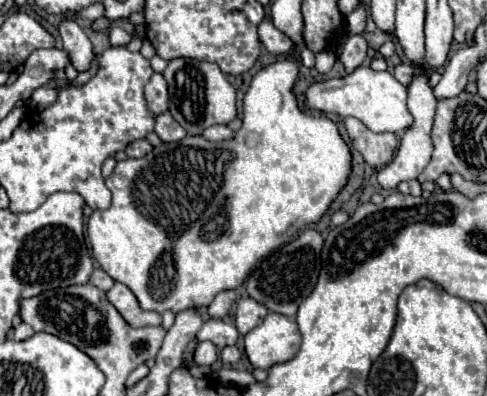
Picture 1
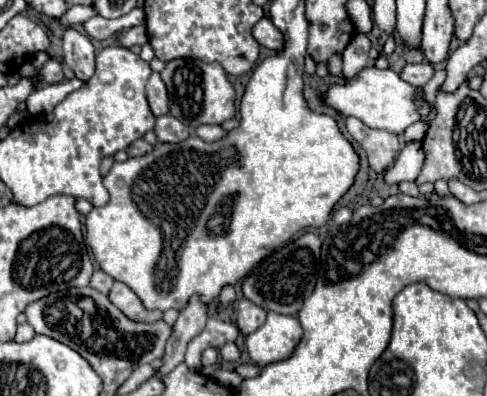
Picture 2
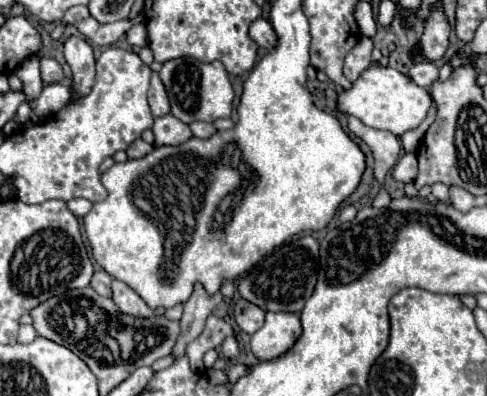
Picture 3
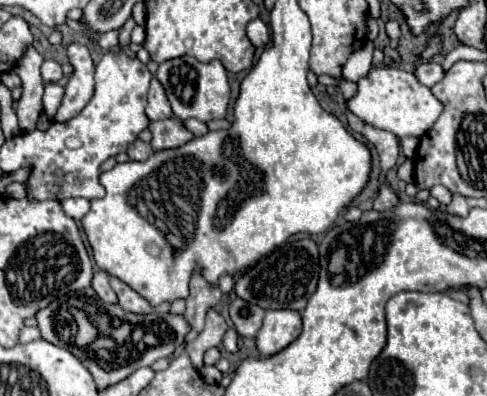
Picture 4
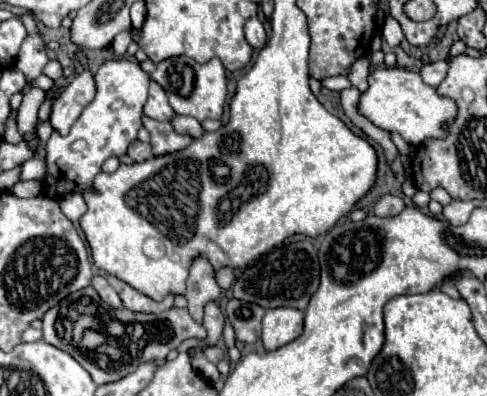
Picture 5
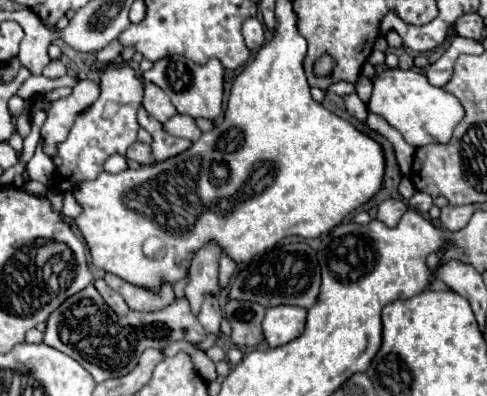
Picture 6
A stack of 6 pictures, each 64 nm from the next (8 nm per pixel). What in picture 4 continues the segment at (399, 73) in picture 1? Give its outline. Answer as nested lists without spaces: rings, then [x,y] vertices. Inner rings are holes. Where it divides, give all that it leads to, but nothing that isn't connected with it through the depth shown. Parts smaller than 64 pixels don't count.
[[[424,62],[424,64],[420,64],[420,66],[414,70],[414,76],[420,80],[420,84],[424,84],[424,86],[430,88],[430,86],[434,86],[436,82],[442,80],[444,72],[442,72],[440,64],[436,64],[436,62]]]

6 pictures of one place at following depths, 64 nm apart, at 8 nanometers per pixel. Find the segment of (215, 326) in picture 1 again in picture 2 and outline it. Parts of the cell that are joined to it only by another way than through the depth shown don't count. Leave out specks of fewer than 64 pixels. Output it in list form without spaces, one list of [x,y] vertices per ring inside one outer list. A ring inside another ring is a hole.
[[[210,318],[206,322],[206,328],[190,340],[188,350],[186,350],[186,364],[188,368],[192,368],[194,372],[200,370],[200,354],[204,352],[204,348],[212,346],[212,348],[222,348],[226,342],[234,342],[238,338],[238,328],[232,322],[224,322],[220,318]]]

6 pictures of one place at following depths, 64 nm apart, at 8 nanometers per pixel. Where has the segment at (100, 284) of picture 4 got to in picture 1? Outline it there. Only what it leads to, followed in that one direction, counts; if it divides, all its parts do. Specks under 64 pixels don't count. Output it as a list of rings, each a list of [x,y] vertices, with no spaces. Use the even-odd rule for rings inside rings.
[[[96,268],[96,270],[92,272],[92,276],[90,276],[90,284],[106,292],[106,290],[110,290],[110,288],[112,288],[114,280],[112,280],[112,278],[102,270],[102,268]]]

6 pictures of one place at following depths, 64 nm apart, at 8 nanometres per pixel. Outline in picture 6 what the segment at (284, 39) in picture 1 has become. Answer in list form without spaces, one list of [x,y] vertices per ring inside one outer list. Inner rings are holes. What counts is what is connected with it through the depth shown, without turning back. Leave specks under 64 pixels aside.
[[[248,18],[242,26],[242,34],[250,50],[258,50],[264,44],[264,26],[260,24],[258,18]]]

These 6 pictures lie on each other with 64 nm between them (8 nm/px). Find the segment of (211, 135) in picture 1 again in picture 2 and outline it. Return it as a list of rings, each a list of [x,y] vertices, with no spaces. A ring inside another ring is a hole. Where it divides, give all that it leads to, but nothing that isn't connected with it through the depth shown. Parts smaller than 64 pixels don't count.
[[[204,124],[204,126],[196,128],[196,134],[202,140],[206,140],[206,142],[216,142],[216,140],[222,140],[228,132],[222,126],[208,126],[208,124]]]

